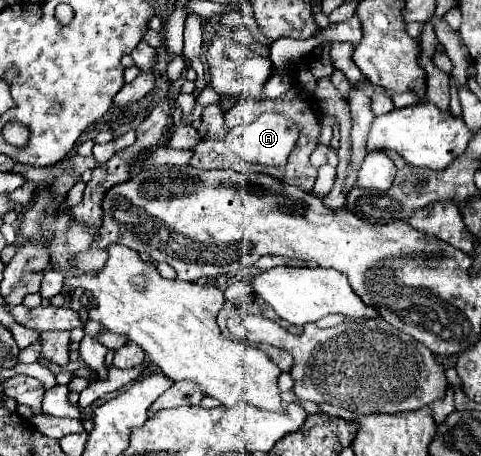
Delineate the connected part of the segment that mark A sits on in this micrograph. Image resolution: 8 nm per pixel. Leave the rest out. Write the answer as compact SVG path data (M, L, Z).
M262 113L252 125L248 127L234 127L228 131L226 135L226 147L236 153L238 157L242 157L248 163L260 163L260 165L286 165L290 151L294 149L298 139L298 125L294 125L290 119L286 119L284 115L276 115L276 113Z

